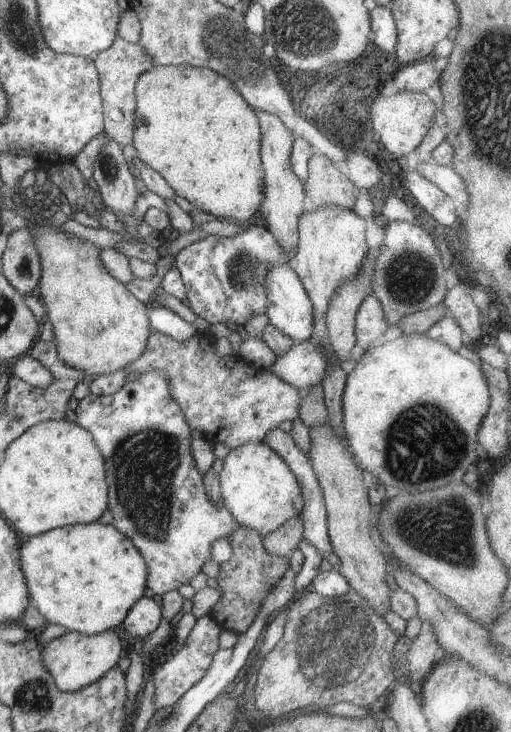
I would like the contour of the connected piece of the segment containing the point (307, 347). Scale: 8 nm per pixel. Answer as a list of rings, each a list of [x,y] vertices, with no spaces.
[[[296,342],[267,369],[303,393],[322,384],[328,370],[328,356],[320,344]]]

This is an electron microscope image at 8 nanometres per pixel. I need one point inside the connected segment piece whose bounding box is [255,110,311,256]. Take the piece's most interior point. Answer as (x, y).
(285, 201)

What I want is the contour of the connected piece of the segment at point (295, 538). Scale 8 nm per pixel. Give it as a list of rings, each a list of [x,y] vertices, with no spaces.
[[[299,516],[292,518],[281,524],[278,530],[263,537],[263,547],[272,555],[289,557],[295,549],[299,548],[299,544],[303,540],[303,532],[302,519]]]

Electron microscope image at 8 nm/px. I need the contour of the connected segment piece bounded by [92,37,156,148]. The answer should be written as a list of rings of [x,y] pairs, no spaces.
[[[117,37],[110,48],[92,56],[100,78],[100,96],[103,102],[104,130],[116,140],[122,148],[132,145],[136,120],[136,81],[144,72],[154,70],[154,60],[146,54],[139,43],[130,44],[124,38]]]

